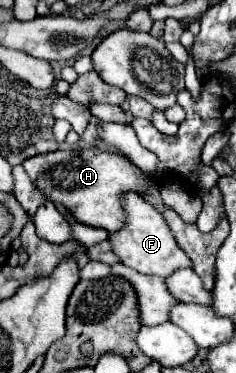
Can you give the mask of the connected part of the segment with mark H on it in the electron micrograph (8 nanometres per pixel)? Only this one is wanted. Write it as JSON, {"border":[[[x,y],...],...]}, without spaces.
{"border":[[[98,149],[42,153],[26,159],[22,165],[34,185],[48,197],[48,201],[62,203],[78,223],[106,231],[120,229],[124,221],[120,195],[126,191],[138,193],[146,189],[142,173],[128,159]]]}

